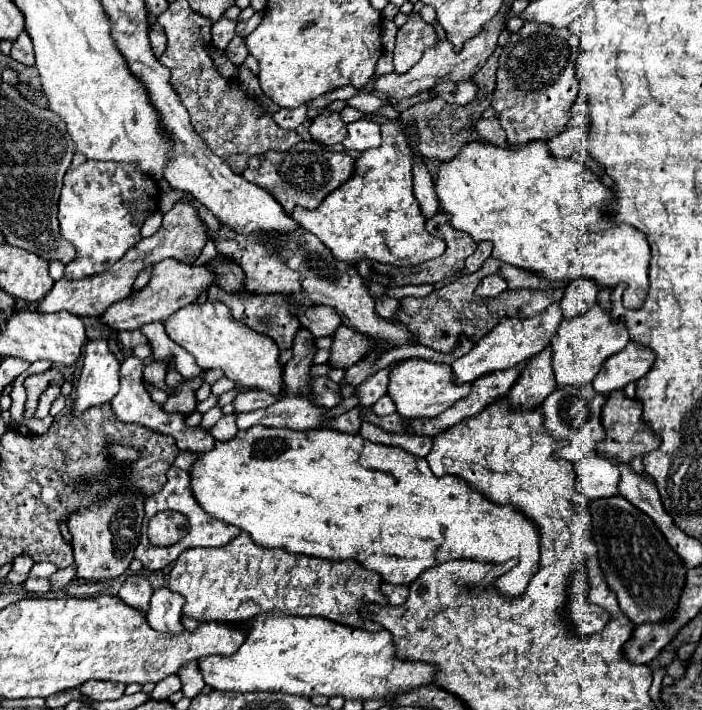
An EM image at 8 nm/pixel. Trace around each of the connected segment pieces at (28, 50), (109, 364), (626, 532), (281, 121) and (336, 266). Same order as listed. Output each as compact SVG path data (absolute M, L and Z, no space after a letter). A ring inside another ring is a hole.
M23 31L21 37L13 43L11 47L11 59L23 63L23 65L35 65L35 57L33 57L33 45L29 41L29 35Z
M105 339L89 341L83 351L83 367L75 385L73 417L79 417L89 407L103 405L115 397L119 389L119 361L107 347Z
M619 495L591 501L589 511L593 517L593 539L599 547L601 571L627 619L633 625L641 625L645 621L655 623L669 617L681 595L685 569L681 569L681 561L677 561L673 549L669 549L665 537L657 533L653 521Z
M306 103L292 110L281 108L273 115L273 119L282 129L295 130L306 120L308 105Z
M227 225L219 231L205 227L205 233L217 245L217 253L235 261L245 273L245 289L251 293L281 293L303 307L329 305L339 315L343 325L353 331L379 337L397 345L409 343L409 331L405 325L397 325L391 319L381 319L375 315L375 299L371 297L365 281L357 273L355 265L337 261L333 253L307 229L295 229L291 233L277 231L253 231L241 235Z

